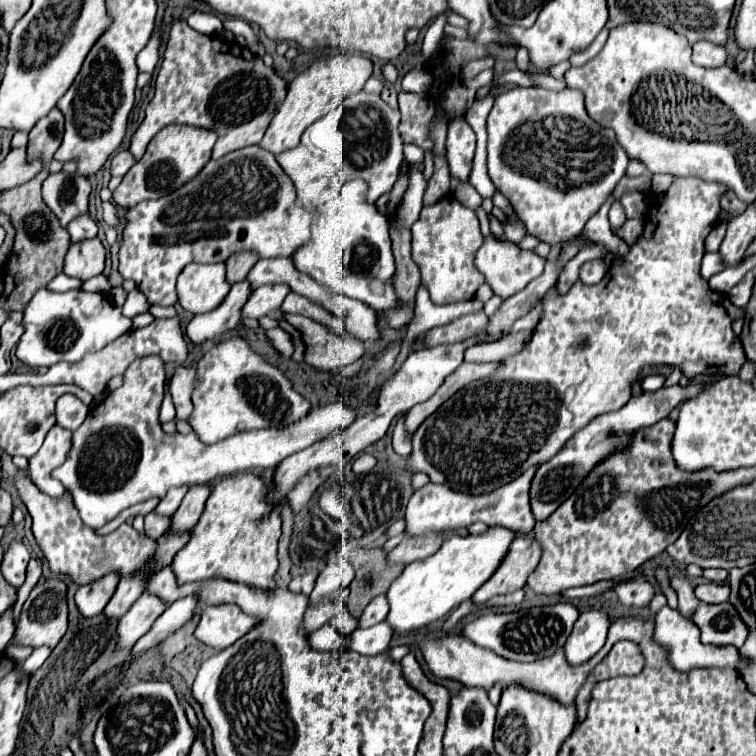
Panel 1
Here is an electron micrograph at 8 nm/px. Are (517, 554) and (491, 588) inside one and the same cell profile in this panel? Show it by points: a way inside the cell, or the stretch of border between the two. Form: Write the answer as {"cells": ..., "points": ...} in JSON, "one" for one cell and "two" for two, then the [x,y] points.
{"cells":"one","points":[[505,571]]}

